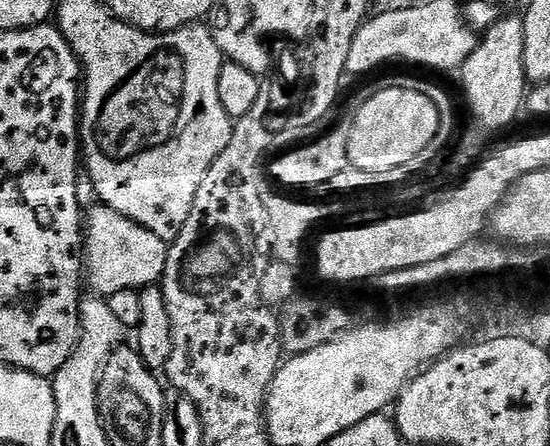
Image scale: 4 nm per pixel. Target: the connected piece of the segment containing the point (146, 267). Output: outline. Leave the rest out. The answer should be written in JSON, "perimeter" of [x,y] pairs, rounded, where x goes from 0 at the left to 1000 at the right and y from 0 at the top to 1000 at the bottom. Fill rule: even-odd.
{"perimeter":[[[173,457],[155,480],[155,531],[149,572],[155,581],[155,632],[165,639],[175,661],[200,664],[222,650],[253,650],[262,641],[280,641],[291,630],[300,610],[305,545],[293,538],[271,511],[220,484],[205,466],[185,457]]]}

